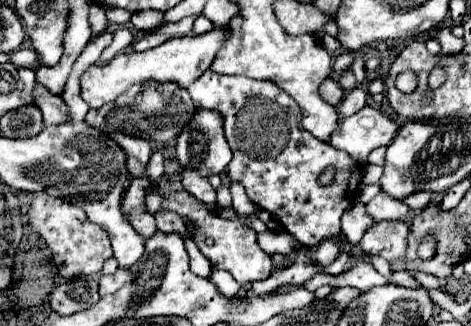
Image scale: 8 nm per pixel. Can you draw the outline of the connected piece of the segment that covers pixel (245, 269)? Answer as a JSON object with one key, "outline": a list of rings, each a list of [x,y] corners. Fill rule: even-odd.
{"outline":[[[185,189],[181,191],[175,191],[175,193],[169,193],[163,197],[163,203],[161,203],[161,209],[169,209],[169,211],[175,211],[179,213],[183,219],[191,219],[197,223],[197,227],[201,229],[201,235],[199,235],[199,249],[201,253],[211,261],[213,269],[225,269],[233,275],[235,281],[239,283],[251,283],[251,281],[257,281],[257,279],[267,279],[271,275],[271,257],[259,247],[257,243],[257,233],[247,227],[247,225],[241,225],[237,221],[229,221],[221,215],[215,215],[211,211],[207,211],[205,207],[201,207],[199,201],[195,201],[193,195],[189,195]],[[203,237],[213,237],[215,243],[211,247],[207,247],[203,243]]]}

